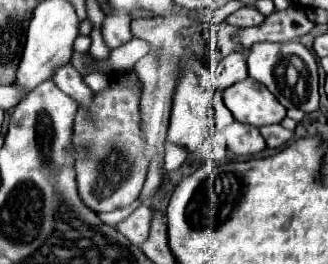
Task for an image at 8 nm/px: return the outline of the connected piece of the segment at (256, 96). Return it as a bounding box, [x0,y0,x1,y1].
[223,78,285,128]

